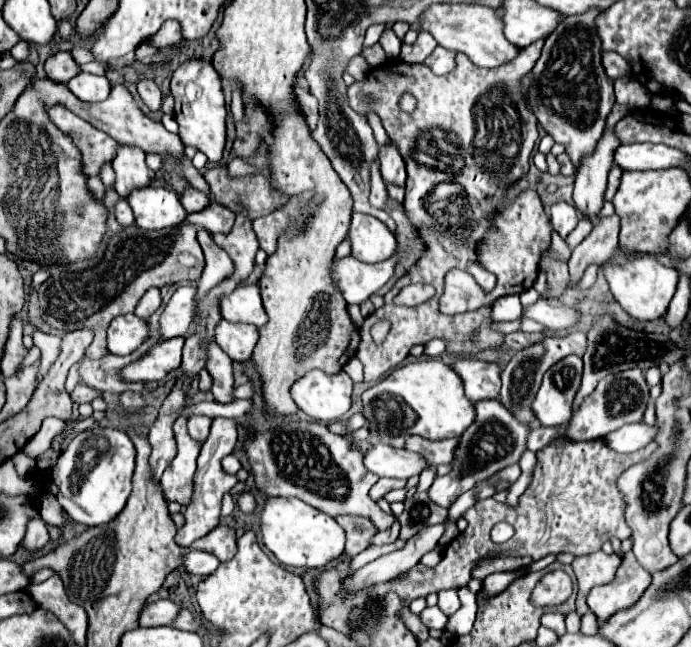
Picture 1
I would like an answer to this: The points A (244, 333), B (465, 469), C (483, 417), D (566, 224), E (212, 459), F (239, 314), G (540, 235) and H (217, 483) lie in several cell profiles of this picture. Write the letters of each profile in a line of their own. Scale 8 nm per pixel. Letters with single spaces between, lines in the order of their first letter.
A
B C
D
E H
F
G

